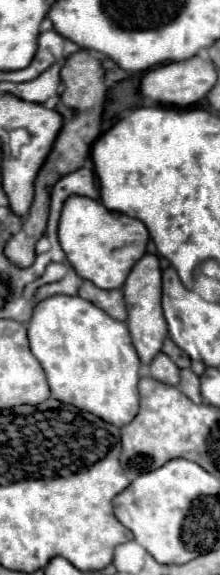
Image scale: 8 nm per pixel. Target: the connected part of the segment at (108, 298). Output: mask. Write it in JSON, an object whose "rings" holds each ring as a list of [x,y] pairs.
{"rings":[[[85,280],[81,284],[81,288],[79,288],[79,296],[89,300],[89,302],[93,302],[95,306],[105,310],[115,320],[125,320],[127,318],[125,302],[123,302],[123,292],[121,290],[101,290],[93,282]]]}

